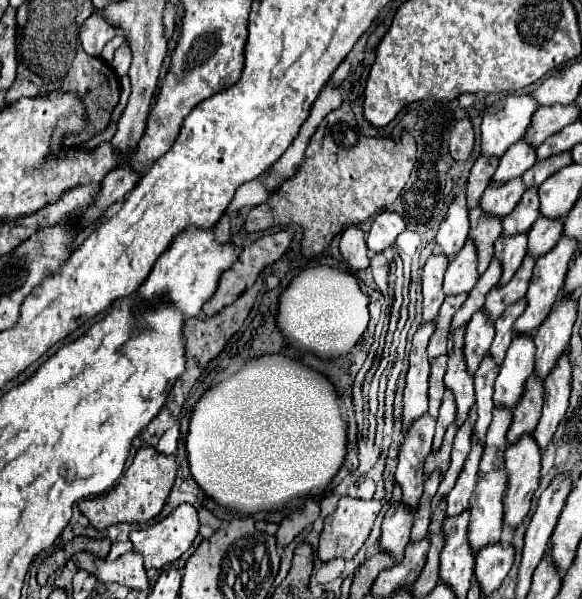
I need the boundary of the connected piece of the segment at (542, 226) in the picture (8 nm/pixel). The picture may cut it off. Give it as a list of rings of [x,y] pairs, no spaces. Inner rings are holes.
[[[540,215],[528,233],[528,253],[534,257],[546,255],[562,237],[564,219],[546,219]]]

